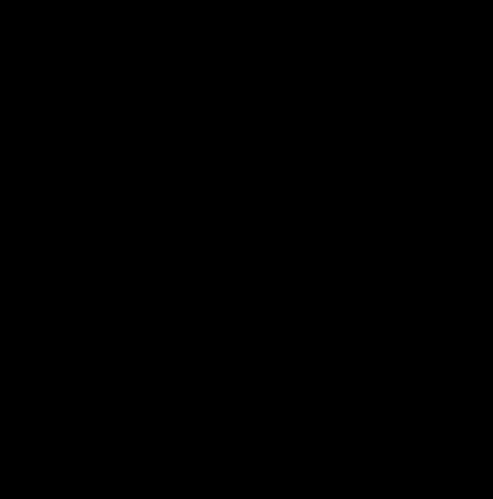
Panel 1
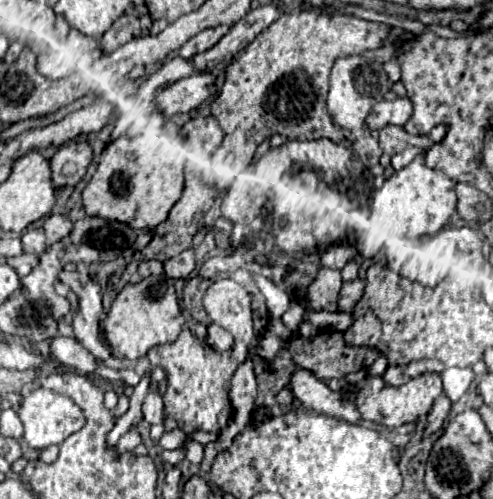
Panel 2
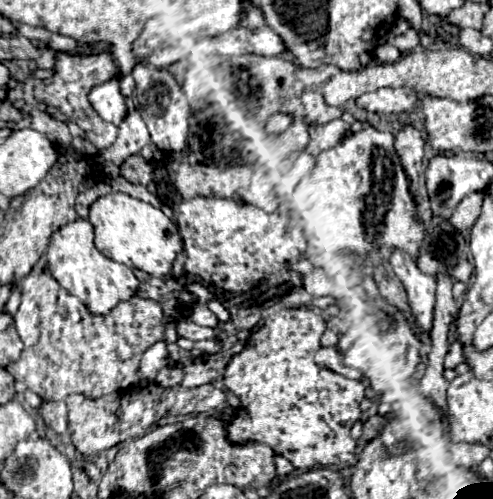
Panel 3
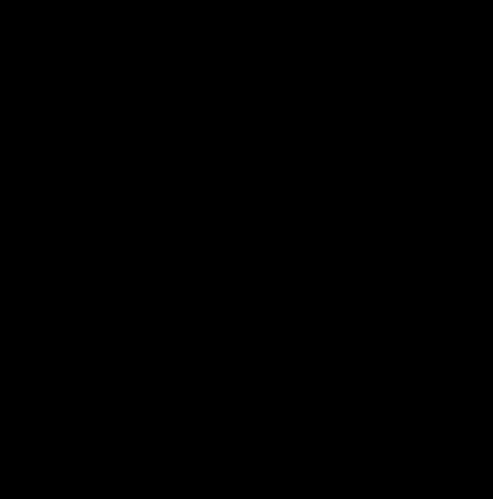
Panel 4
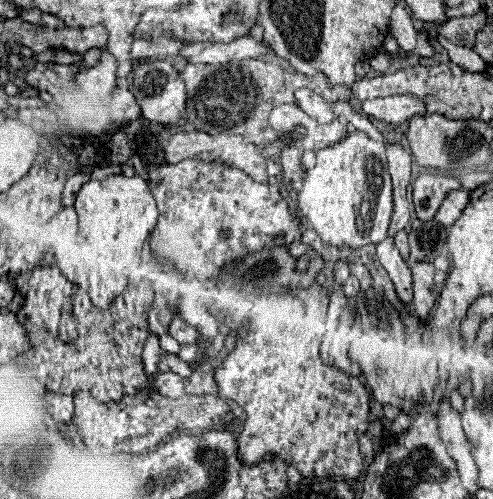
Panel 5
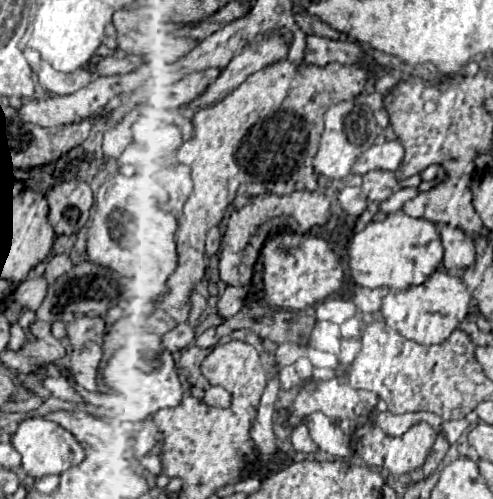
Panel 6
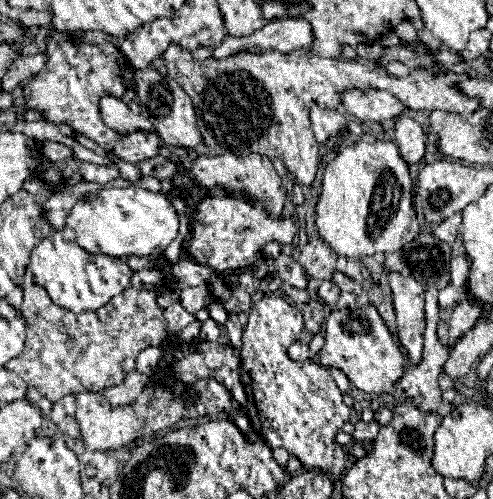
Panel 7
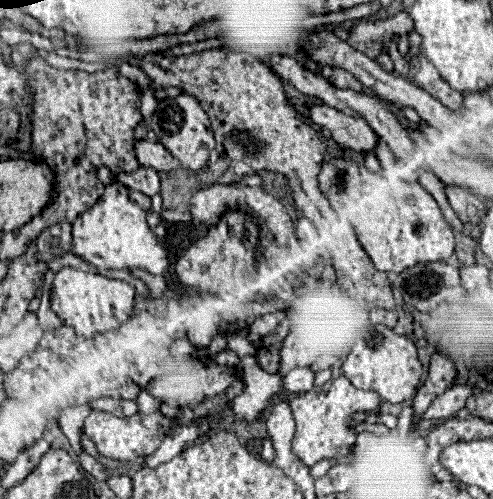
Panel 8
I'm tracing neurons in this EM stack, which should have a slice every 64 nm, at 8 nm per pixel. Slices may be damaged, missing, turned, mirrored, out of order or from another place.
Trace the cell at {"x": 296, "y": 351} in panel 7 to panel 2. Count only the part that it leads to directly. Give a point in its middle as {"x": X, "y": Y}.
{"x": 218, "y": 339}

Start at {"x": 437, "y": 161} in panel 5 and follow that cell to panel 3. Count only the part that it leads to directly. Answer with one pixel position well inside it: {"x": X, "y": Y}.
{"x": 486, "y": 126}

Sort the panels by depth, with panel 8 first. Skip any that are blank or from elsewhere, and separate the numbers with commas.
8, 2, 6, 7, 3, 5

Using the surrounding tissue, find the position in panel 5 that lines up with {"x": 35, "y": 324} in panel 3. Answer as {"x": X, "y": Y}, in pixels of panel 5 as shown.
{"x": 44, "y": 318}

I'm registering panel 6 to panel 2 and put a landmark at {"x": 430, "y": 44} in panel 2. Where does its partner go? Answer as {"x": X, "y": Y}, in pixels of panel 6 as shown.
{"x": 417, "y": 93}

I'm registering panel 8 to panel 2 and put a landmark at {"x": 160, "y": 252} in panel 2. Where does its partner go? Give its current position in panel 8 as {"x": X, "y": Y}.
{"x": 374, "y": 299}

